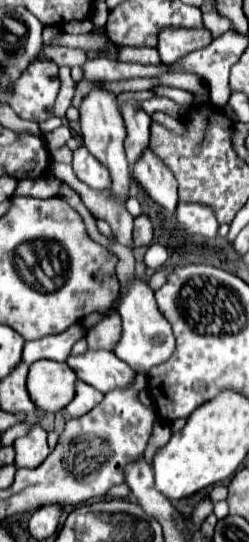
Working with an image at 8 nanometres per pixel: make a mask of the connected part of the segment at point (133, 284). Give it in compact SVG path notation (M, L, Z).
M133 274L125 286L119 288L117 296L117 314L121 316L123 322L123 332L119 342L115 344L113 352L117 358L127 362L135 372L147 372L149 368L165 362L173 350L175 350L175 338L171 332L169 322L163 318L163 314L157 310L153 290L145 278L139 278Z

